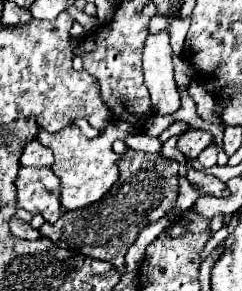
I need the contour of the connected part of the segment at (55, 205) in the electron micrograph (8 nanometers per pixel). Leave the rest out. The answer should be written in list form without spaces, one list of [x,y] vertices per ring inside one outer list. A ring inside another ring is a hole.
[[[20,167],[16,181],[16,205],[34,215],[42,215],[44,221],[56,223],[62,215],[60,207],[60,179],[56,179],[50,167]]]

